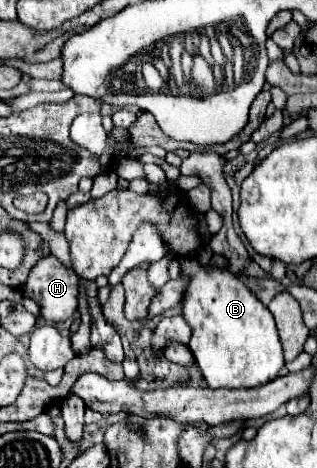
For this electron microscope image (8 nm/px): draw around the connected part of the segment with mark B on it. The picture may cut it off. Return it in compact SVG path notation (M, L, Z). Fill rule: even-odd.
M196 255L194 257L178 257L180 261L180 275L188 277L188 287L182 297L182 315L186 323L192 329L190 339L190 351L194 353L194 359L206 379L206 383L216 387L258 387L268 383L270 379L278 377L278 371L284 367L282 357L282 345L280 337L274 325L272 313L260 303L260 299L236 277L226 271L226 267L214 267L214 265L200 265Z

